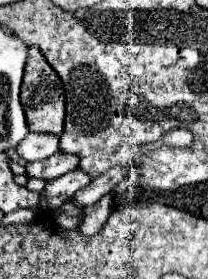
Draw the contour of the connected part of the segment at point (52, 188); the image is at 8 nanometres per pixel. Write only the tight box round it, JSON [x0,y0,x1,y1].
[42,171,94,209]

